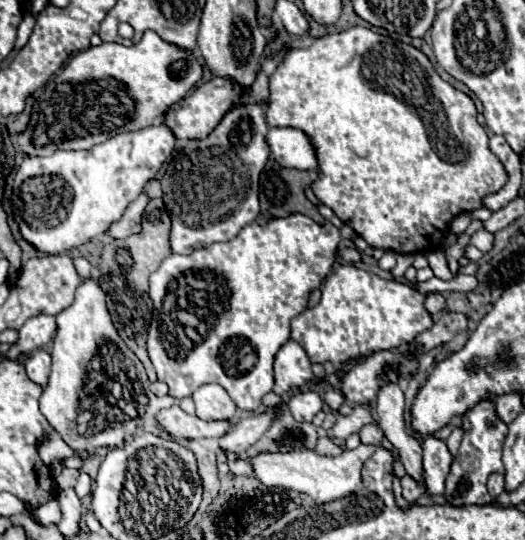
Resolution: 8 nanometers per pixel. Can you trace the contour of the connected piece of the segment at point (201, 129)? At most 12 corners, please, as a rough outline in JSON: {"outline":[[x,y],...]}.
{"outline":[[286,50],[264,60],[252,90],[212,78],[166,110],[178,140],[206,138],[232,104],[268,98],[268,76]]}

